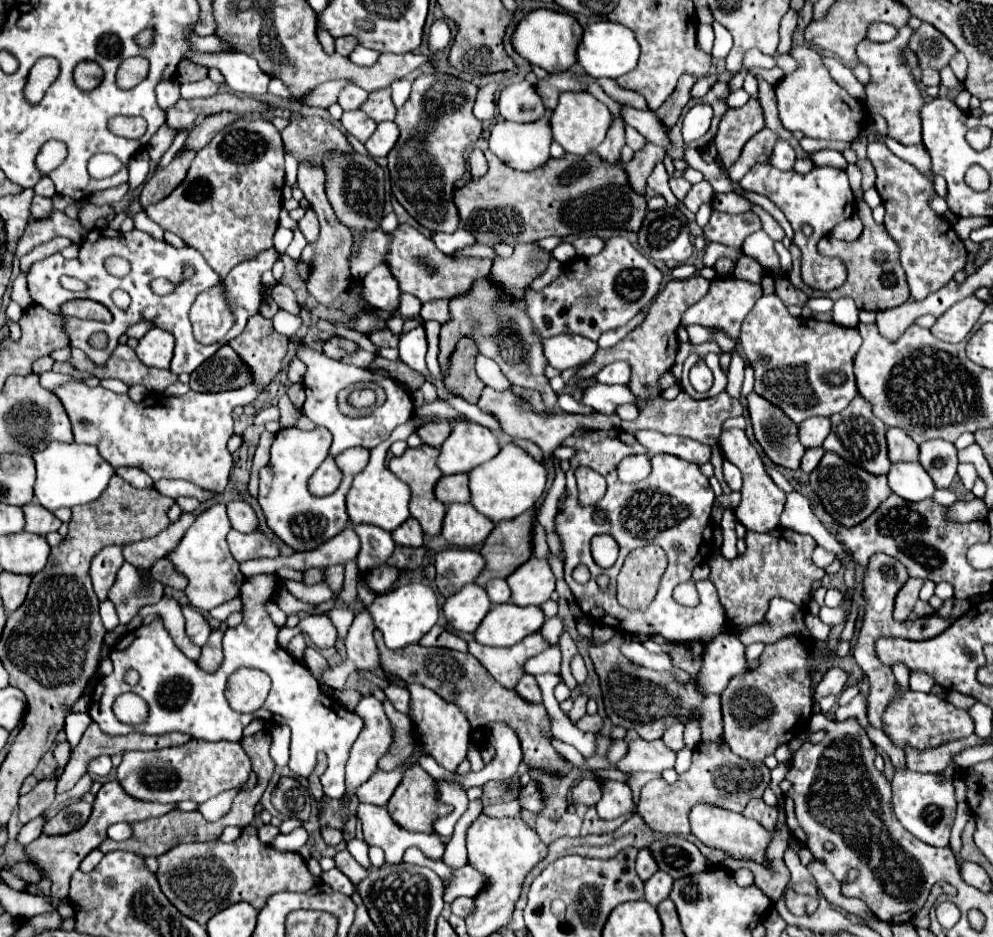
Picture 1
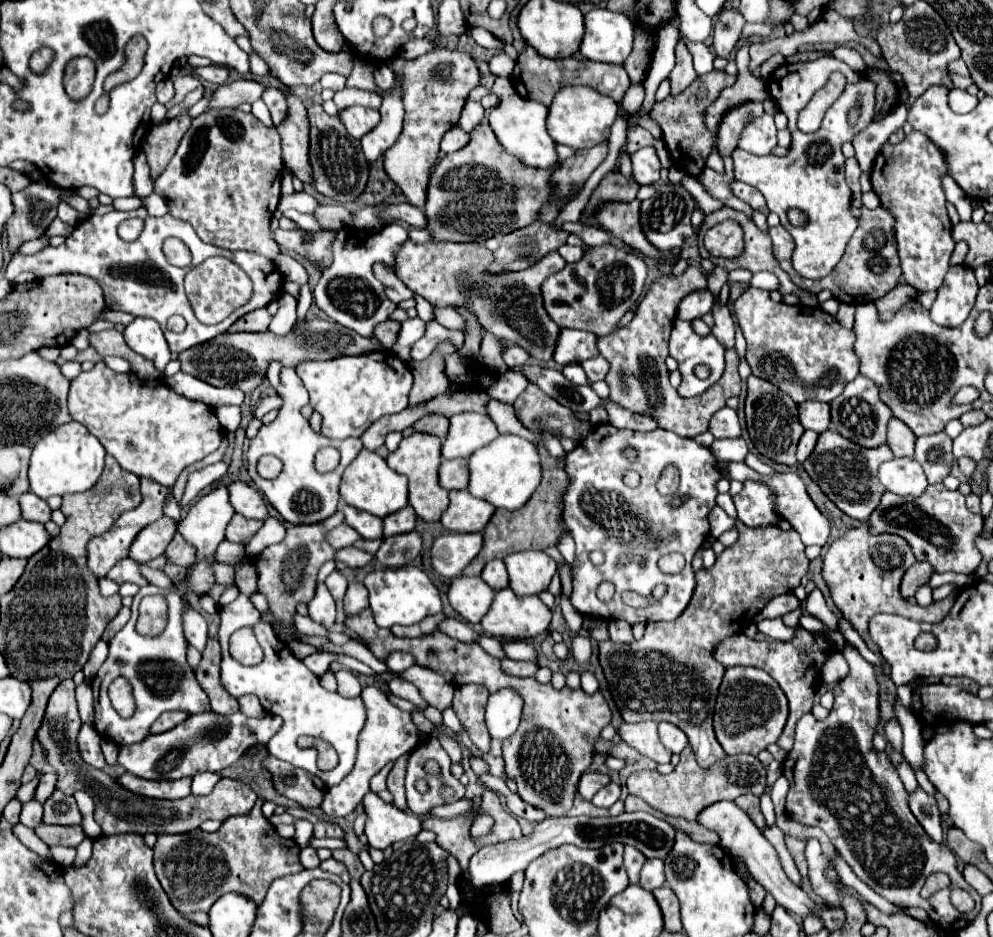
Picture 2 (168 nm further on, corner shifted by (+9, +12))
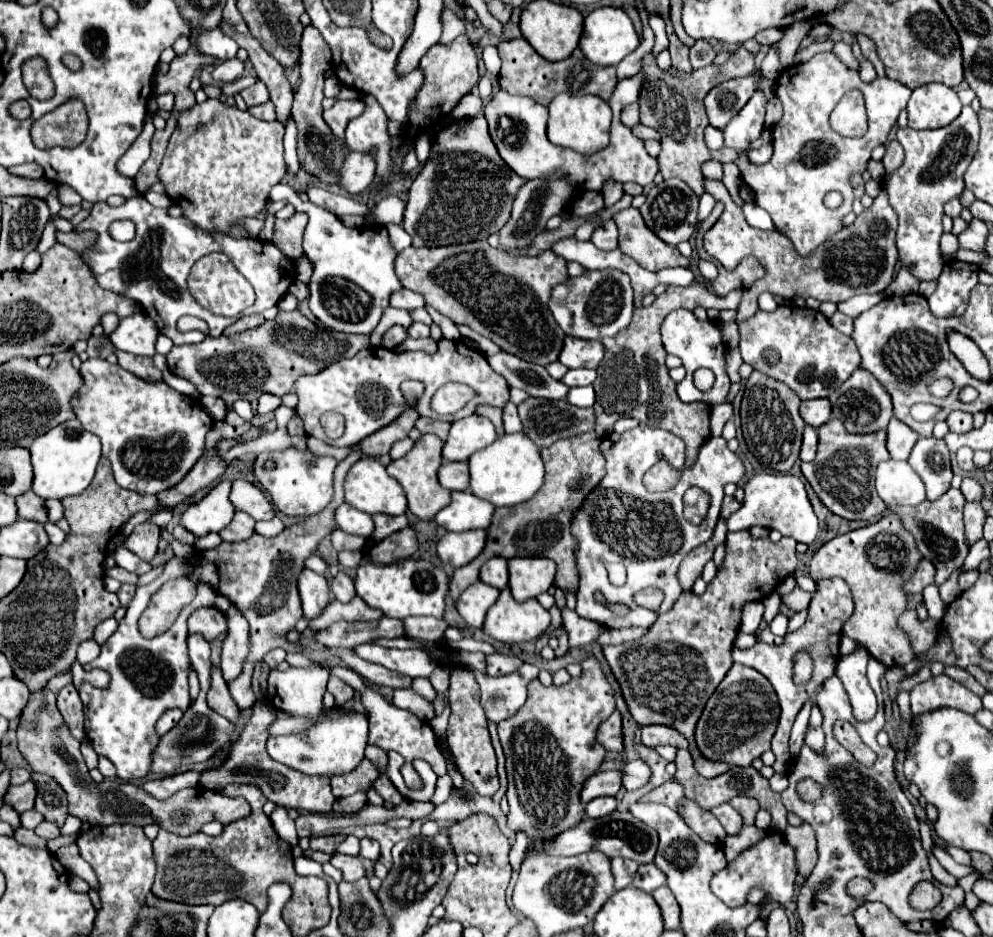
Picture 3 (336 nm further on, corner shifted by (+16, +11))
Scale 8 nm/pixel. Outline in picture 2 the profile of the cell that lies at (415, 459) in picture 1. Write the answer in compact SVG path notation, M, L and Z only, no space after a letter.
M413 433L411 437L405 437L395 451L389 453L387 465L409 479L409 505L415 509L415 513L423 521L439 521L441 513L449 505L447 491L439 487L437 481L437 469L441 465L441 439L427 433Z

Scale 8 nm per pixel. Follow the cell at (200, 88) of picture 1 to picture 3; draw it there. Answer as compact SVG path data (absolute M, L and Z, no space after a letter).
M232 58L232 60L224 60L220 62L214 72L212 72L212 78L222 82L222 84L228 84L228 82L234 82L242 76L244 72L244 62L240 62L238 58Z

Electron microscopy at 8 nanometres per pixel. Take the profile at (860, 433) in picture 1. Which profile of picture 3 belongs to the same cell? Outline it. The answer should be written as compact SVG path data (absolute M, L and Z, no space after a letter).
M858 368L842 386L840 390L832 392L832 416L844 422L844 428L854 434L870 434L876 430L884 430L892 418L892 398L888 390L864 368Z

